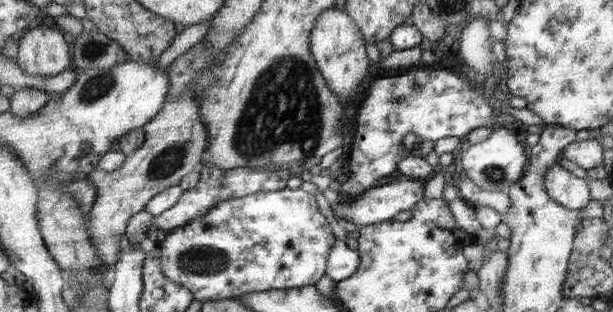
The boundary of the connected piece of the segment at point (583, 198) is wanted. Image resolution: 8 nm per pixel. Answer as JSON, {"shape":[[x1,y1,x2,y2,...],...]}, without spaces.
{"shape":[[555,164,546,174,547,193,570,210,585,208,593,197,587,178,579,178,561,164]]}

